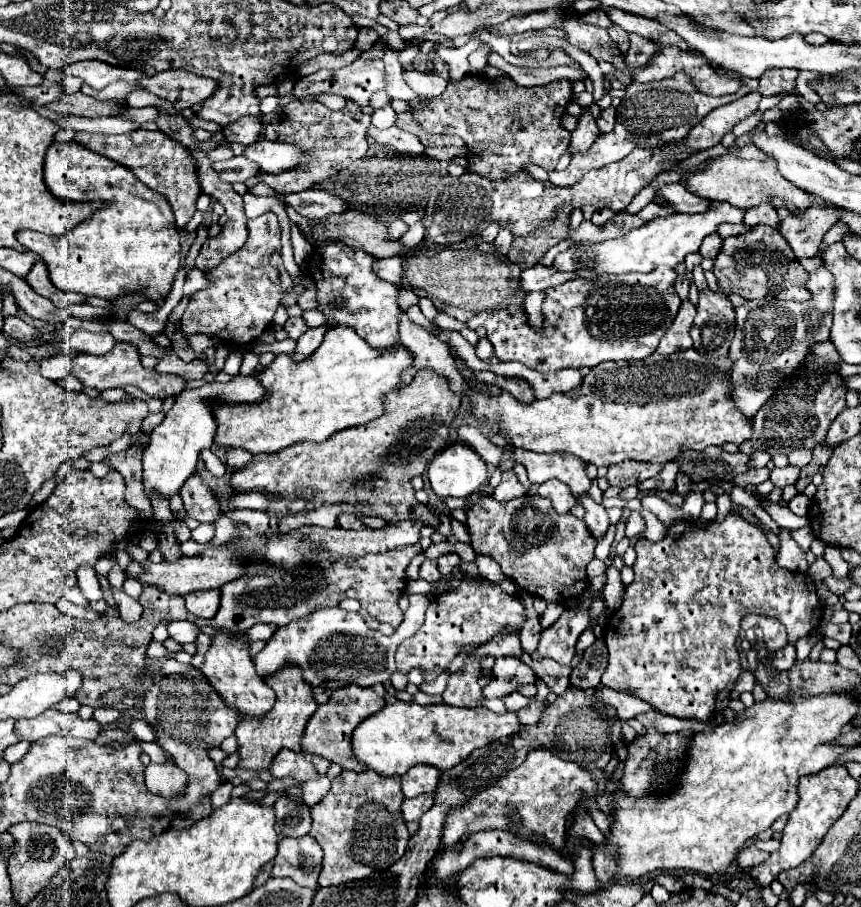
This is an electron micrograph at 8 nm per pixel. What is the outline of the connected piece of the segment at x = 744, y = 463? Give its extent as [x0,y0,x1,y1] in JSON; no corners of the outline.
[674,446,750,480]

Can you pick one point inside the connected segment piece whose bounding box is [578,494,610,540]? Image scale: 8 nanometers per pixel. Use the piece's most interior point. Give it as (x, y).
(596, 519)

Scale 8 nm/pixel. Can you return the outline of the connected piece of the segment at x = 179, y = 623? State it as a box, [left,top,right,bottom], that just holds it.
[168,620,200,642]

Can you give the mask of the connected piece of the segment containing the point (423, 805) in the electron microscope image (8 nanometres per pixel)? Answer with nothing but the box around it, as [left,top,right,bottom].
[402,794,434,822]

